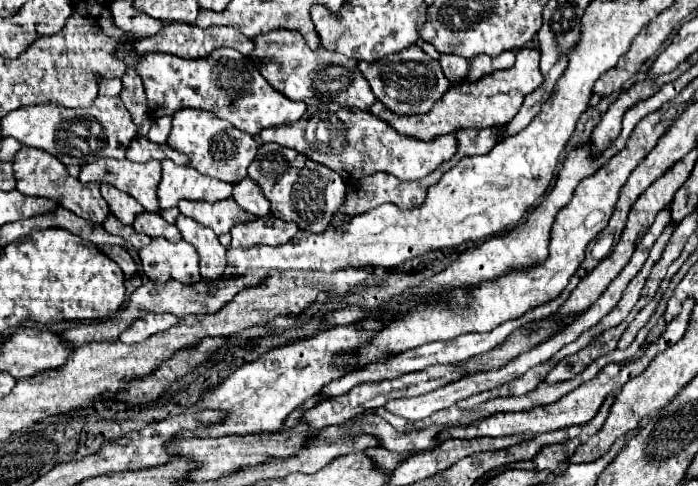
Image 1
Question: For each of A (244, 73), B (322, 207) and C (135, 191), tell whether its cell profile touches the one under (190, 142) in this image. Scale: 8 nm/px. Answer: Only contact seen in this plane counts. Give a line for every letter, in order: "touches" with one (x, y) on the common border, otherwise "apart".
A: touches (216, 116)
B: touches (252, 161)
C: apart

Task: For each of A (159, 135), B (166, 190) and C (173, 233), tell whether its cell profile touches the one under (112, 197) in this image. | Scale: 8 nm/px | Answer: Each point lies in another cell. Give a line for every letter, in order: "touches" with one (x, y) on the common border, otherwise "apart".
A: apart
B: apart
C: touches (137, 215)

